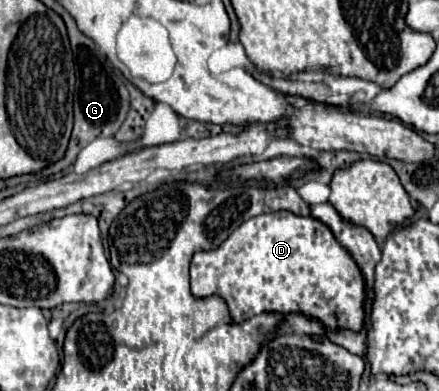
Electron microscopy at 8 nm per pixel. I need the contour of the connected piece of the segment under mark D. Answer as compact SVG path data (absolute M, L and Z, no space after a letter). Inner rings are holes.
M290 211L264 213L244 221L230 237L210 251L196 251L190 265L190 289L198 299L218 295L226 301L234 323L242 323L260 313L302 313L324 325L326 331L350 329L358 333L364 325L366 281L352 255L334 239L332 231L314 217L298 217Z

